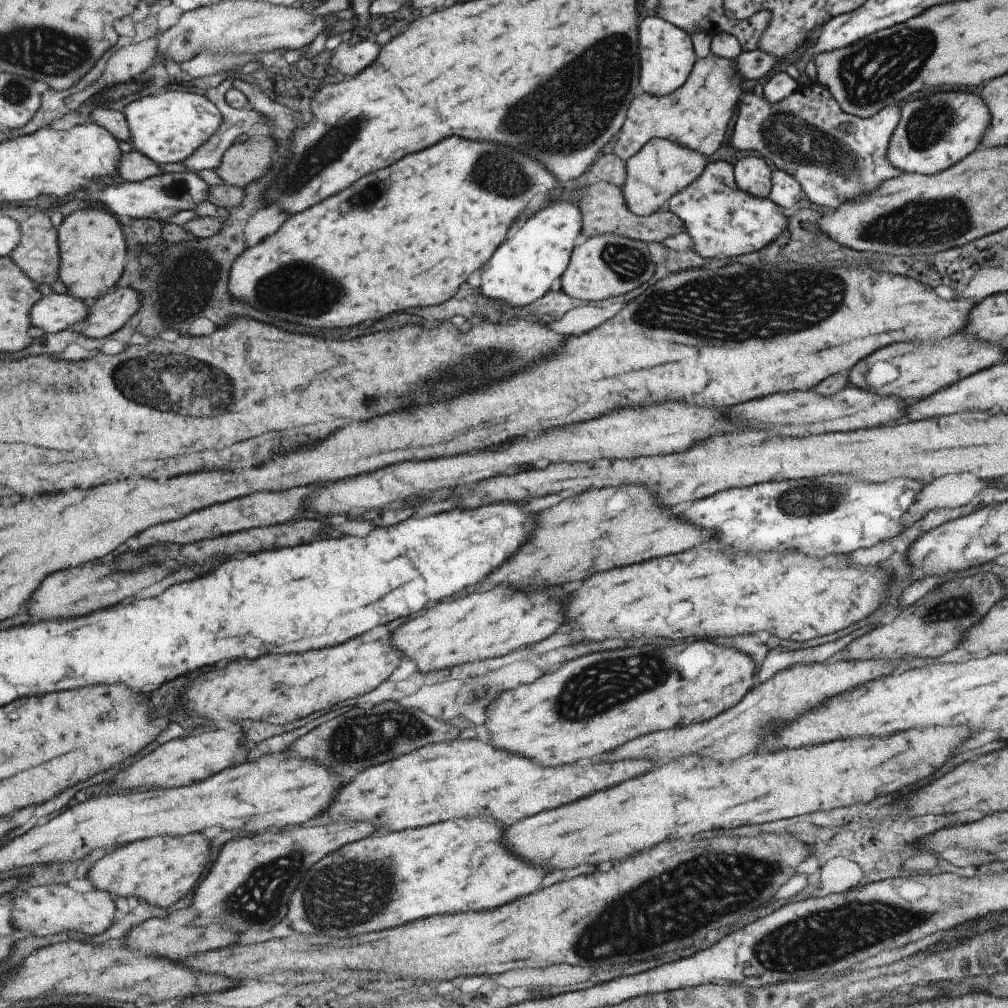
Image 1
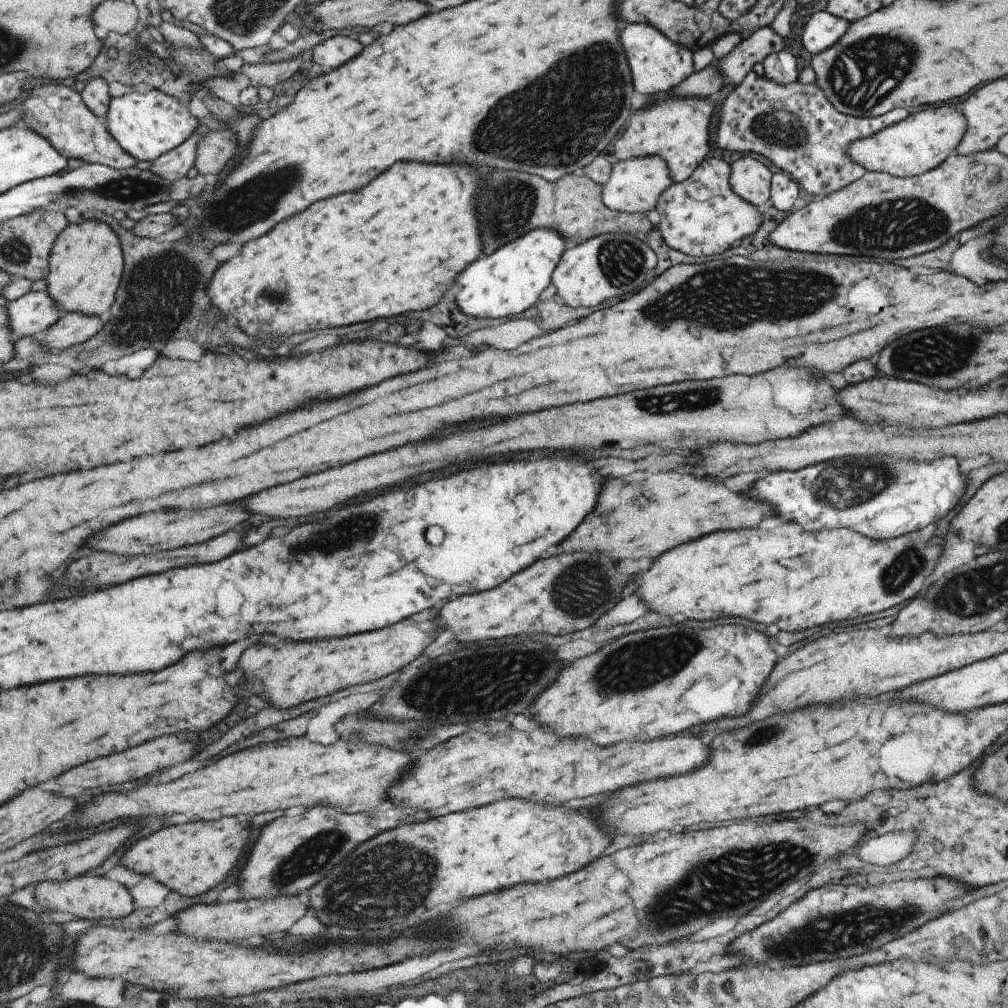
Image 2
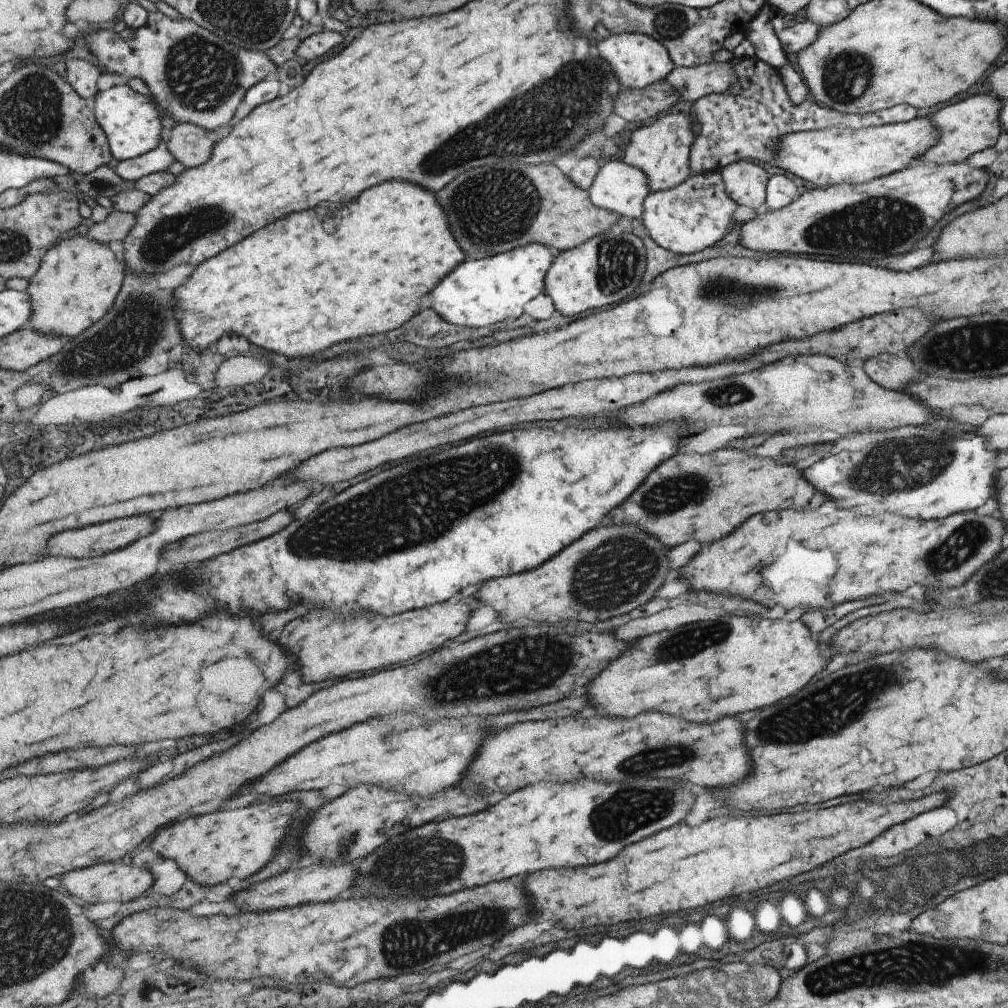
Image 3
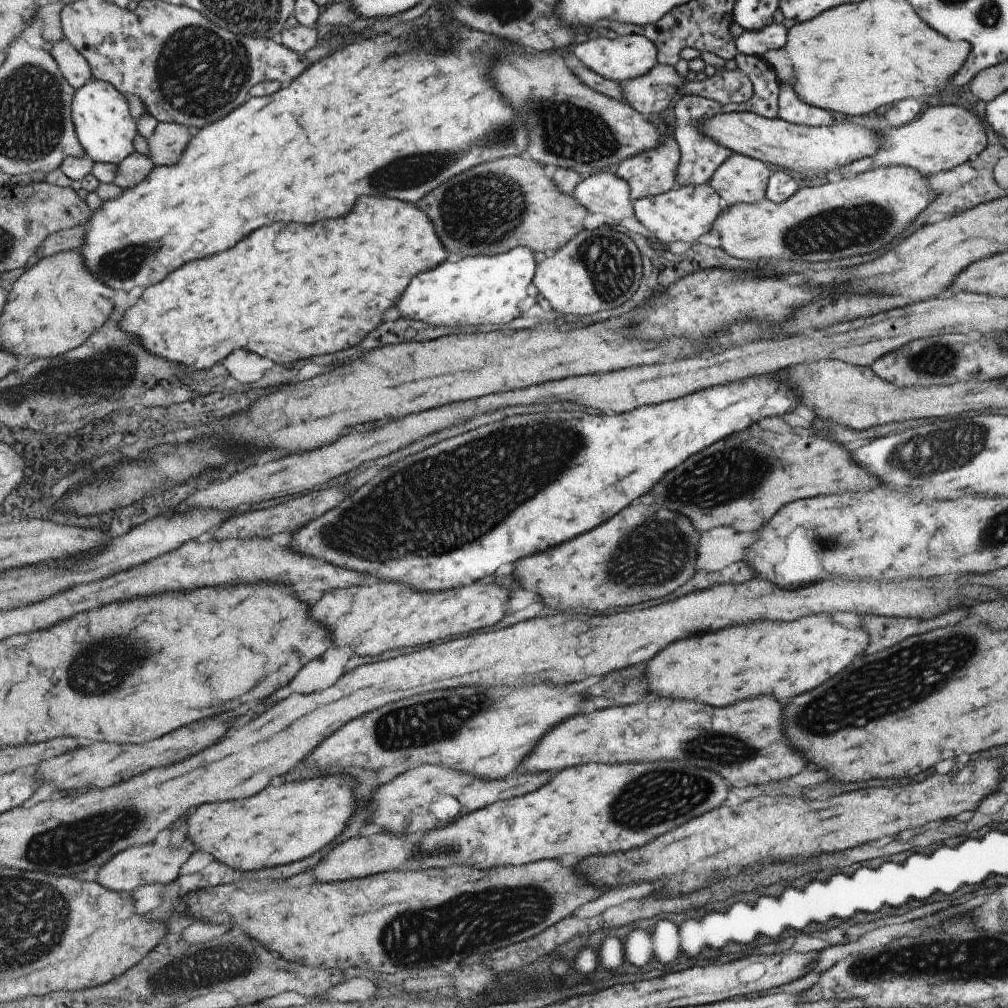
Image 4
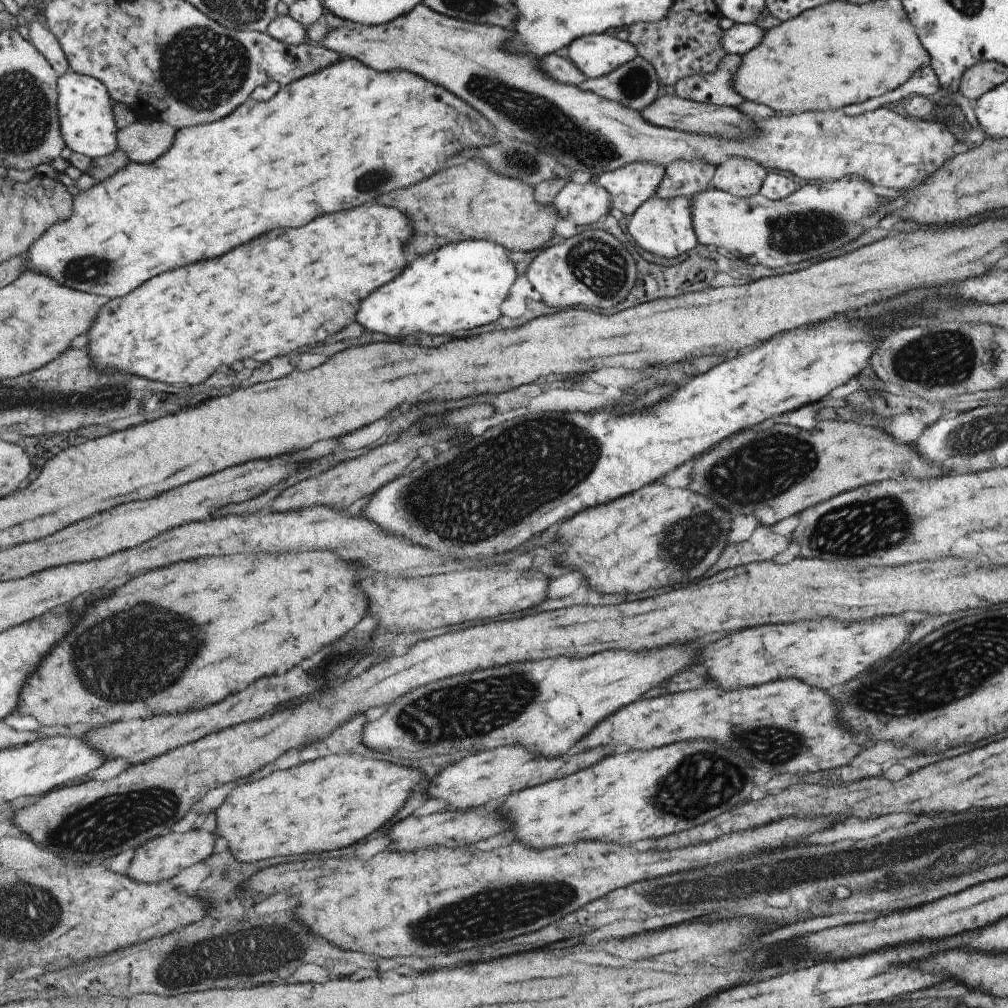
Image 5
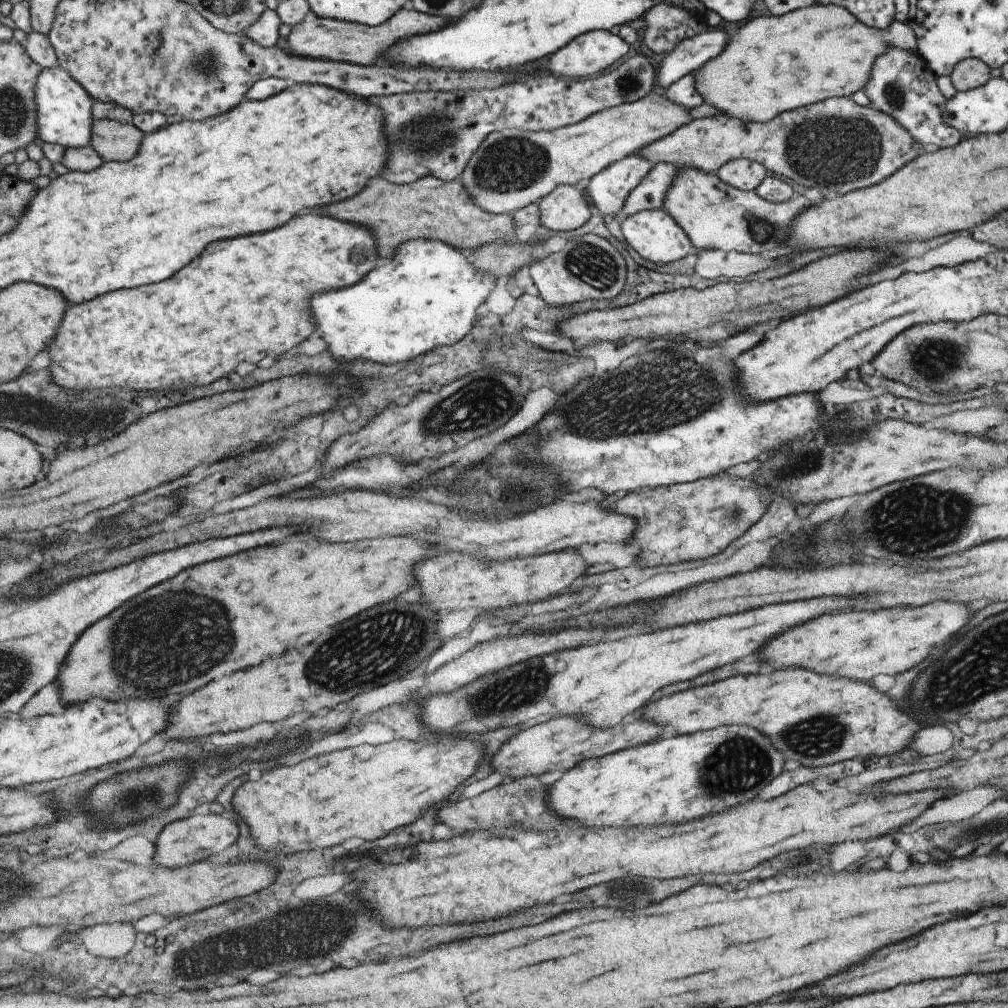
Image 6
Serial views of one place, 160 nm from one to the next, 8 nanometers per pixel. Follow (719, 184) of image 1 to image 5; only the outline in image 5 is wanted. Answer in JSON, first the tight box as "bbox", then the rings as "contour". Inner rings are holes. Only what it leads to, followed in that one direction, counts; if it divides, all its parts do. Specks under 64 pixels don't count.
{"bbox":[627,196,698,258],"contour":[[[692,196],[662,199],[649,197],[641,206],[635,209],[627,224],[627,232],[631,238],[647,252],[665,258],[679,256],[698,244],[691,220],[690,203]]]}

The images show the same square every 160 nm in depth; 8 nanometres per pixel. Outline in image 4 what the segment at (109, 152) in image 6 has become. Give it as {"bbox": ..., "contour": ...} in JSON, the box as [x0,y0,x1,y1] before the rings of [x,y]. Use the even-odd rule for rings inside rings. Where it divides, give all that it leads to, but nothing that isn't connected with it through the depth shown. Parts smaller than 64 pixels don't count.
{"bbox":[145,120,193,164],"contour":[[[158,120],[152,136],[145,139],[152,163],[175,164],[192,136],[193,131],[187,125]]]}

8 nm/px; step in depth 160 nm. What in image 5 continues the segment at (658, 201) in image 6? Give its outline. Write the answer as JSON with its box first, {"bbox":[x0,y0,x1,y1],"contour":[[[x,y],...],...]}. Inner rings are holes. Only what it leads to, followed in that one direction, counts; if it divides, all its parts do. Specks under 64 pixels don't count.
{"bbox":[654,159,716,199],"contour":[[[703,159],[673,161],[672,163],[669,163],[669,166],[664,167],[665,172],[663,178],[659,181],[654,196],[668,199],[673,197],[686,197],[687,195],[705,191],[714,175],[715,167],[716,166],[713,163],[704,161]]]}

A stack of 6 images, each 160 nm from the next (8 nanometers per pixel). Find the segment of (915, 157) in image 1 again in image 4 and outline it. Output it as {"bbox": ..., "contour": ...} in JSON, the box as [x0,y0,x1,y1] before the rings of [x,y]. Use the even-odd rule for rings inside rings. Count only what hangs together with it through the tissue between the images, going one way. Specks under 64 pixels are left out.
{"bbox":[698,111,880,177],"contour":[[[743,111],[704,119],[698,124],[698,129],[730,148],[733,153],[760,160],[771,168],[787,168],[807,177],[833,174],[850,162],[870,157],[880,149],[880,136],[873,127],[867,128],[847,120],[812,127],[789,124],[779,118],[768,119]]]}

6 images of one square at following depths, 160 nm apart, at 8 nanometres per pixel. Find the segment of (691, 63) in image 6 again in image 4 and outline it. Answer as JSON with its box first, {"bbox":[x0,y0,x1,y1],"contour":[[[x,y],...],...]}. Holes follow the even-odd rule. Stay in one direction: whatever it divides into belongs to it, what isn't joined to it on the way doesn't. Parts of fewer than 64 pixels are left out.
{"bbox":[734,21,786,56],"contour":[[[775,21],[758,31],[743,31],[734,40],[734,47],[737,53],[761,56],[767,51],[778,51],[786,42],[785,27],[779,21]]]}

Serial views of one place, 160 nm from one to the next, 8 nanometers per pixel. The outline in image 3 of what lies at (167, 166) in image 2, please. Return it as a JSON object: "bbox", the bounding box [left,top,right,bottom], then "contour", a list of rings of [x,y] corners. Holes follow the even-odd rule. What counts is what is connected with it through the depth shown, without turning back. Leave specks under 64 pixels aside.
{"bbox":[114,145,175,181],"contour":[[[159,145],[157,148],[150,150],[149,153],[117,162],[114,169],[115,174],[120,179],[136,181],[148,174],[165,171],[165,168],[173,161],[175,161],[174,156],[167,150],[167,147]]]}

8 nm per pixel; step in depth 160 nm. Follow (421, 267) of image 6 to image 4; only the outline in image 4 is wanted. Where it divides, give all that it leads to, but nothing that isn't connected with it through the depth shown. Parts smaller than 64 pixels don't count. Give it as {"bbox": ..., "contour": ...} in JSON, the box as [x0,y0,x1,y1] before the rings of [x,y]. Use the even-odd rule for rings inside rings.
{"bbox":[397,247,536,326],"contour":[[[515,247],[496,255],[477,255],[445,260],[431,272],[417,274],[397,302],[403,318],[413,318],[435,326],[501,326],[520,315],[529,303],[525,288],[536,269],[534,252]],[[519,305],[520,309],[517,309]]]}

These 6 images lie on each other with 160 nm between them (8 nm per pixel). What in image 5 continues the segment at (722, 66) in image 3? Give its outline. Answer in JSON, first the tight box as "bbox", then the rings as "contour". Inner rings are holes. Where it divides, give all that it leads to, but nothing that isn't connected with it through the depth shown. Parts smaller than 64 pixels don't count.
{"bbox":[578,55,661,111],"contour":[[[637,55],[609,74],[587,79],[578,87],[640,111],[655,100],[659,85],[661,84],[651,63]]]}

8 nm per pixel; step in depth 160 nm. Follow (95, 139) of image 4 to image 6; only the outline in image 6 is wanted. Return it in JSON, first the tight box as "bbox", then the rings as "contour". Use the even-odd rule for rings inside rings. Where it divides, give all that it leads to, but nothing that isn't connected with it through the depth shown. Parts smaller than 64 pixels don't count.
{"bbox":[38,66,94,149],"contour":[[[61,66],[43,69],[38,80],[38,125],[41,141],[63,145],[66,149],[80,149],[94,140],[94,102],[90,92]]]}

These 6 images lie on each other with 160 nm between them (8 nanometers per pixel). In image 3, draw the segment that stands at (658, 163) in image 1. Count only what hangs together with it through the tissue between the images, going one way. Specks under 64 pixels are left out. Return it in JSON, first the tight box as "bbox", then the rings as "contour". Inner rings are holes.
{"bbox":[588,161,650,218],"contour":[[[608,161],[597,169],[588,188],[593,206],[627,218],[641,216],[642,204],[650,193],[647,175],[623,161]]]}

